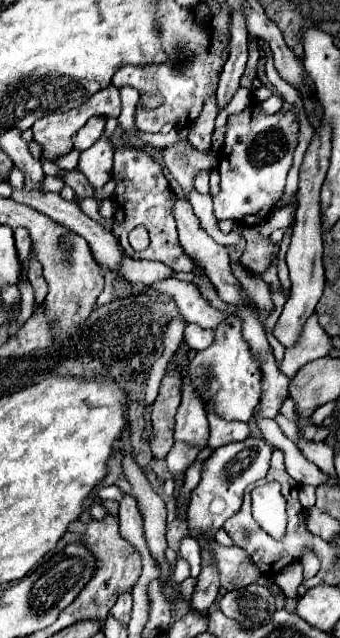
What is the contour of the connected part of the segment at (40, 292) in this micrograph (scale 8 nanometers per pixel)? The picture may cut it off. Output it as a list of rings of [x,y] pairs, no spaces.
[[[33,258],[27,266],[27,280],[31,282],[33,290],[35,290],[35,304],[43,304],[45,302],[45,296],[47,296],[47,282],[43,278],[43,272],[41,272],[41,264]]]

